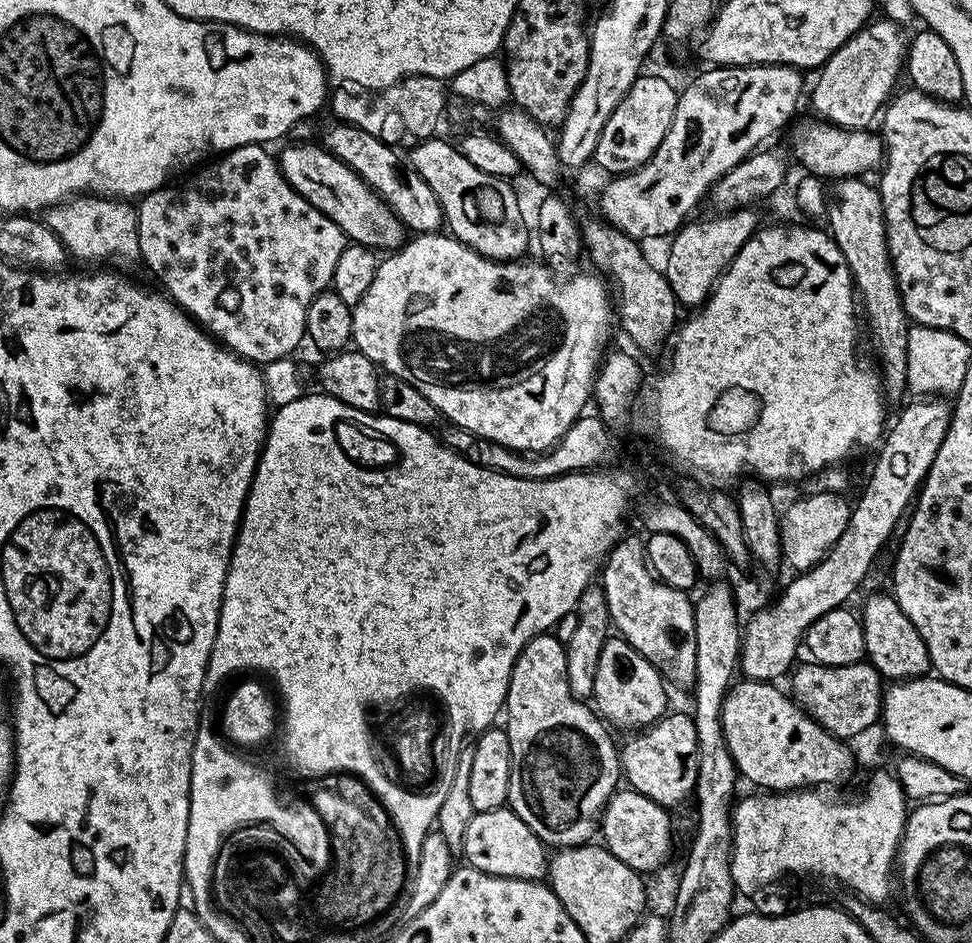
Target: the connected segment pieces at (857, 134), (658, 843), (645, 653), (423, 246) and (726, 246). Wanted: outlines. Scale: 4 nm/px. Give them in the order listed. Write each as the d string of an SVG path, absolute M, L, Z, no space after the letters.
M819 118L813 124L804 124L792 132L792 152L800 159L805 173L819 178L860 178L871 168L879 169L886 160L883 139L872 130L859 128L839 128Z
M617 790L609 798L602 817L603 847L635 872L649 874L662 867L672 852L672 820L668 816L669 809L658 802L631 790Z
M631 534L625 535L609 552L607 560L604 561L602 569L602 587L606 606L608 607L608 618L613 629L616 628L619 635L642 658L646 658L660 671L665 681L676 686L688 686L695 681L695 614L693 612L693 601L689 593L680 592L677 588L666 586L661 582L652 569L648 566L648 558L644 555L645 541L639 540Z
M416 234L411 237L403 246L395 249L391 254L379 261L376 265L376 277L374 282L370 282L370 290L366 290L366 294L362 294L362 298L352 308L352 338L351 343L354 345L355 351L360 352L366 358L370 358L372 363L379 366L387 375L397 376L399 379L404 379L410 384L415 390L418 390L423 394L433 405L437 408L439 415L444 420L452 420L451 422L457 428L463 428L466 432L472 432L475 436L480 436L483 440L489 440L495 444L501 444L507 448L513 448L515 452L523 452L525 454L541 454L545 453L553 448L560 442L567 431L570 430L571 426L577 419L585 415L586 409L584 408L594 396L594 381L597 372L600 371L601 363L606 355L606 347L604 343L608 340L608 327L614 324L614 304L610 299L608 301L608 292L610 296L610 288L607 284L604 285L605 281L601 279L595 271L589 270L590 272L577 271L573 275L569 275L567 278L561 278L544 262L539 264L524 264L525 262L505 262L502 260L487 260L482 254L478 254L472 248L467 248L464 243L460 240L454 239L451 234Z
M751 207L738 208L735 212L713 215L713 220L693 219L671 237L668 265L663 265L662 271L681 305L700 306L711 296L712 289L732 265L742 246L758 231L756 216L752 211Z

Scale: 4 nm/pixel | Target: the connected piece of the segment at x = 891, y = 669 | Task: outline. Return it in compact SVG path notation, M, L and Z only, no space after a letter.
M885 594L870 597L859 617L860 625L864 628L864 654L867 663L873 664L885 681L915 680L929 675L932 663L926 642L922 642L922 634L918 634L914 622L906 618L895 596Z

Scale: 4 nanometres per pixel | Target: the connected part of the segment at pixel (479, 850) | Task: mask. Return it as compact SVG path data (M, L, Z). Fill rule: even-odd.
M505 806L489 812L477 812L472 817L470 826L466 828L462 856L468 859L465 861L471 867L491 876L543 881L548 875L550 863L549 853L544 852L547 852L546 846L537 838L534 830L530 830L530 826L526 826L526 822L522 822L511 807Z

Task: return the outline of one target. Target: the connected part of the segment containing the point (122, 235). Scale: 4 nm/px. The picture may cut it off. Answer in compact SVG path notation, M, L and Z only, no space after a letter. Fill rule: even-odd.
M80 194L75 198L65 198L59 204L52 205L43 213L42 219L46 227L54 230L69 253L72 252L80 260L89 260L92 266L111 266L116 270L128 270L132 263L140 260L140 247L138 246L138 218L136 208L127 199L109 198L107 196L94 196Z

